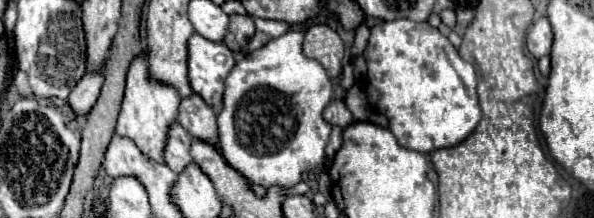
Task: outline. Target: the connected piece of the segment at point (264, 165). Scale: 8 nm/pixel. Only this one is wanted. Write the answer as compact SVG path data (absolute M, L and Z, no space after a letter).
M288 30L284 36L270 40L266 46L236 62L234 70L226 78L224 108L218 114L218 144L228 164L262 188L270 188L274 184L292 188L302 180L304 172L324 164L324 148L332 126L324 122L322 110L332 100L334 92L322 64L302 54L302 40L302 32Z

